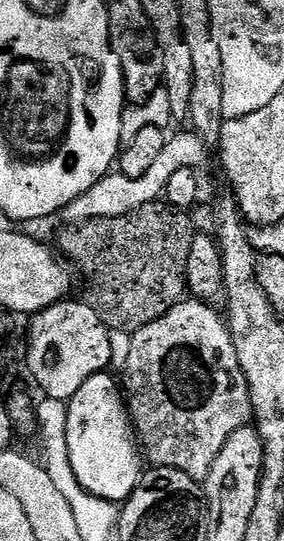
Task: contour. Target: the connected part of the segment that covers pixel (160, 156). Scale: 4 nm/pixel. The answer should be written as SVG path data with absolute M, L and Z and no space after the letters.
M176 135L173 139L166 140L164 144L161 142L153 157L153 164L147 167L146 173L133 174L133 179L128 175L116 175L117 173L105 175L90 189L86 189L86 193L70 201L70 205L62 212L63 218L66 217L65 220L68 223L81 223L102 217L118 217L122 213L130 213L147 203L157 202L161 198L164 187L170 181L170 177L174 177L174 173L182 169L193 166L191 164L193 136L188 135Z

